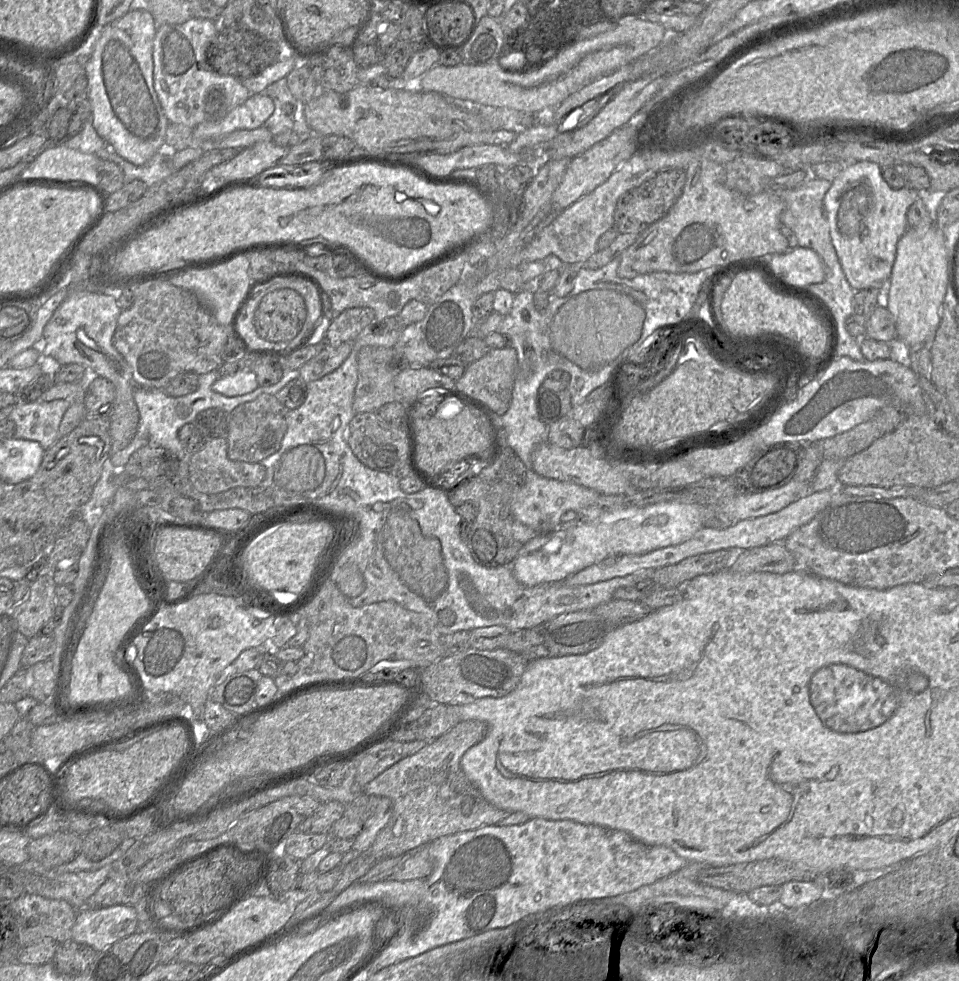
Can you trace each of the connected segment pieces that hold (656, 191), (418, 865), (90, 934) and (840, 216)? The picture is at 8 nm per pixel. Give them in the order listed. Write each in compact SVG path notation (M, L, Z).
M683 169L661 170L639 186L623 194L617 201L614 211L613 228L619 233L640 233L652 223L665 216L681 196L686 182Z
M429 843L421 844L402 855L377 860L355 882L373 883L386 880L406 881L427 878L433 870Z
M133 905L77 909L72 940L97 952L136 932L137 909Z
M870 161L847 163L845 169L832 181L823 200L825 217L843 273L855 291L881 287L890 278L897 243L908 229L907 211L918 197L919 192L909 186L899 190L892 189L884 180L881 167Z

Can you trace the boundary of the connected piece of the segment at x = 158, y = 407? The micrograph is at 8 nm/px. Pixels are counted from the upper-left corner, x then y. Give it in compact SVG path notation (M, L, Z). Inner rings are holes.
M217 370L199 375L198 389L190 394L181 397L172 397L164 389L147 389L145 387L135 387L134 400L139 411L139 423L137 431L132 441L122 450L113 452L111 441L110 460L116 469L122 469L129 461L131 455L139 448L146 445L159 445L171 452L186 451L186 442L178 438L179 430L188 423L193 423L197 414L208 408L219 408L227 413L231 413L239 405L255 400L261 394L275 395L291 380L298 378L298 370L283 370L281 380L269 387L259 386L253 392L241 396L227 397L212 389L212 385L220 378Z

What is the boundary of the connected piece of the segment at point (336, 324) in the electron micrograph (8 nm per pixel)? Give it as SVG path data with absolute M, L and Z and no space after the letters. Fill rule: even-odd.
M355 307L342 311L331 320L323 343L326 346L338 347L346 341L354 341L374 317L374 310L369 307Z

